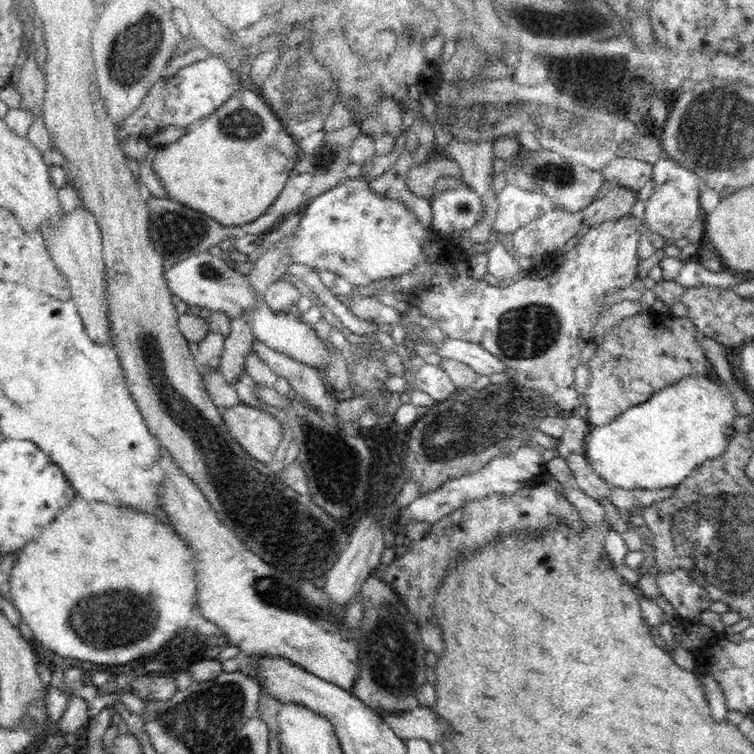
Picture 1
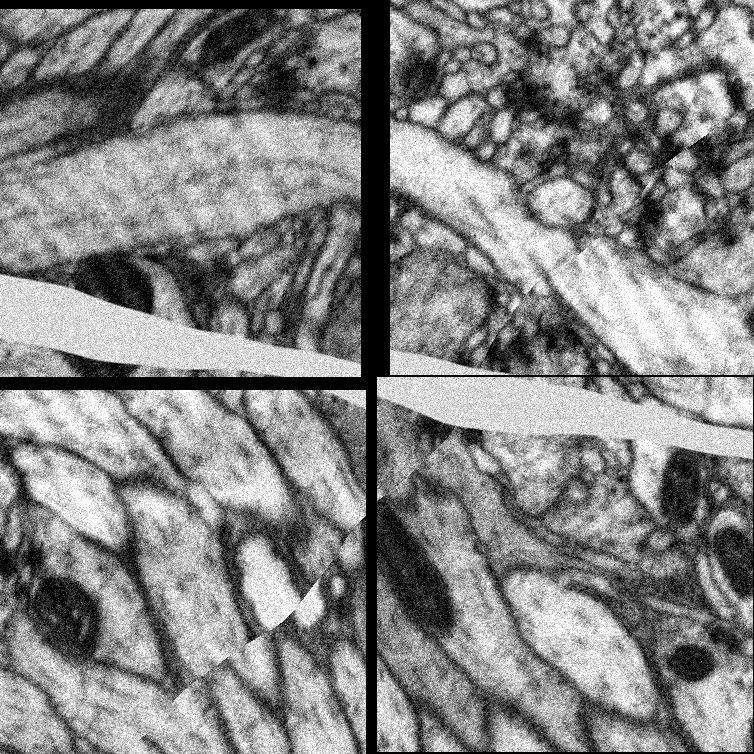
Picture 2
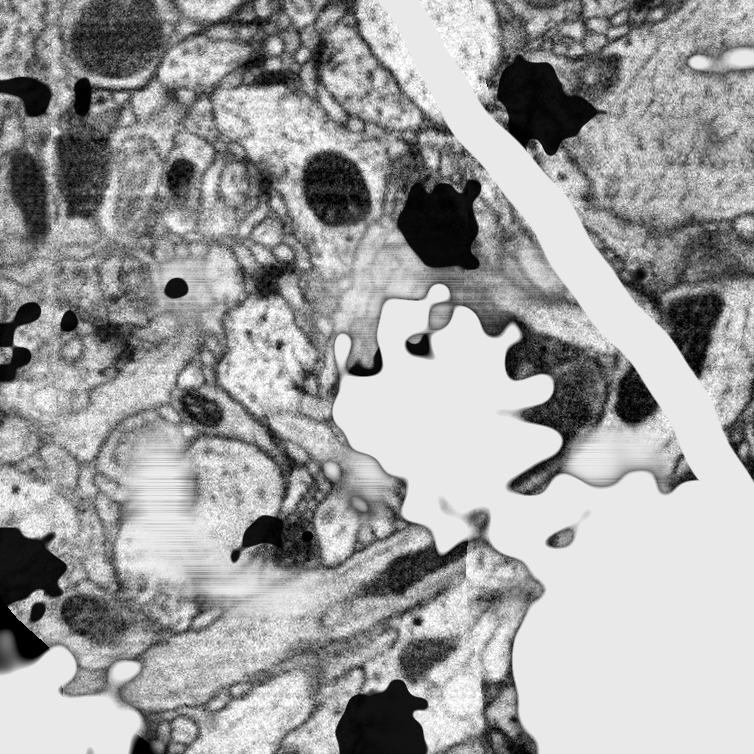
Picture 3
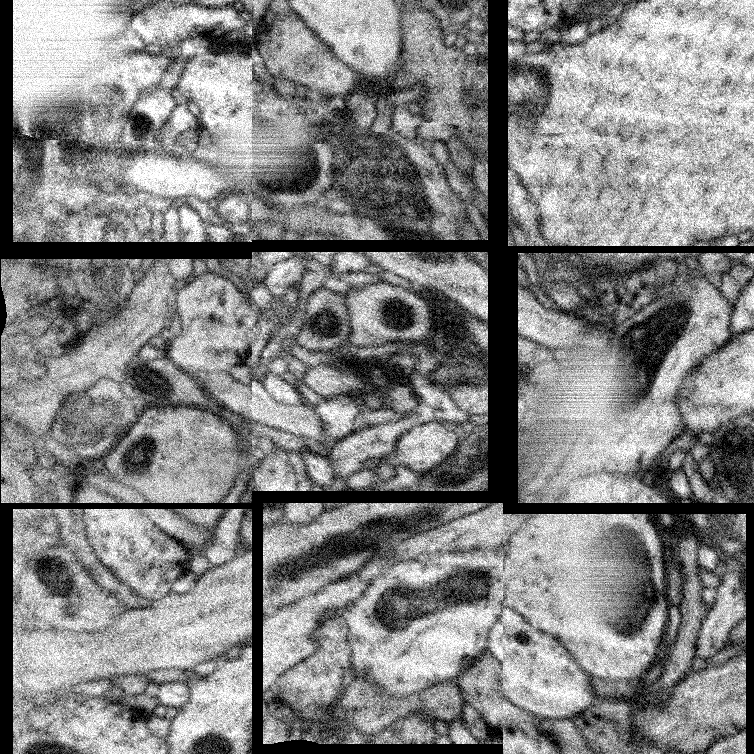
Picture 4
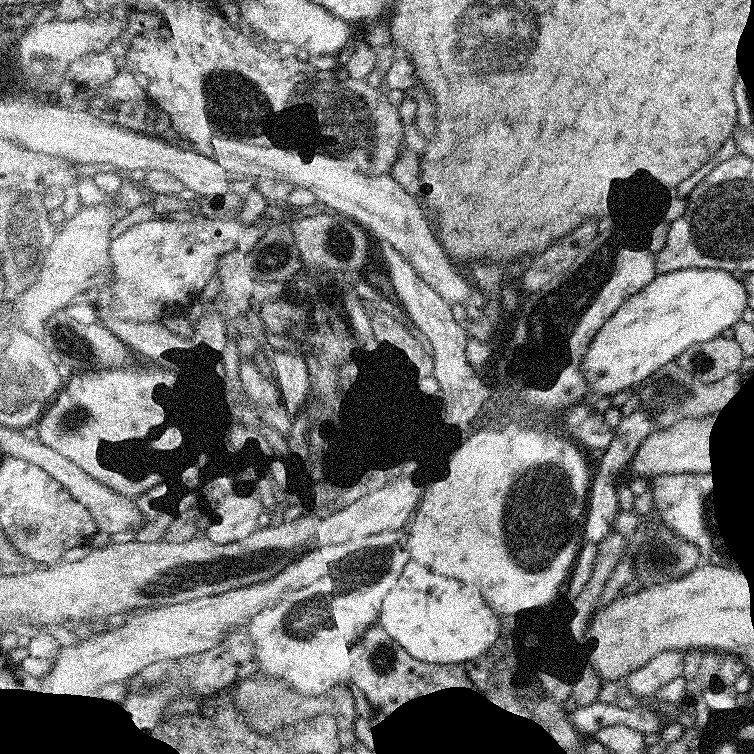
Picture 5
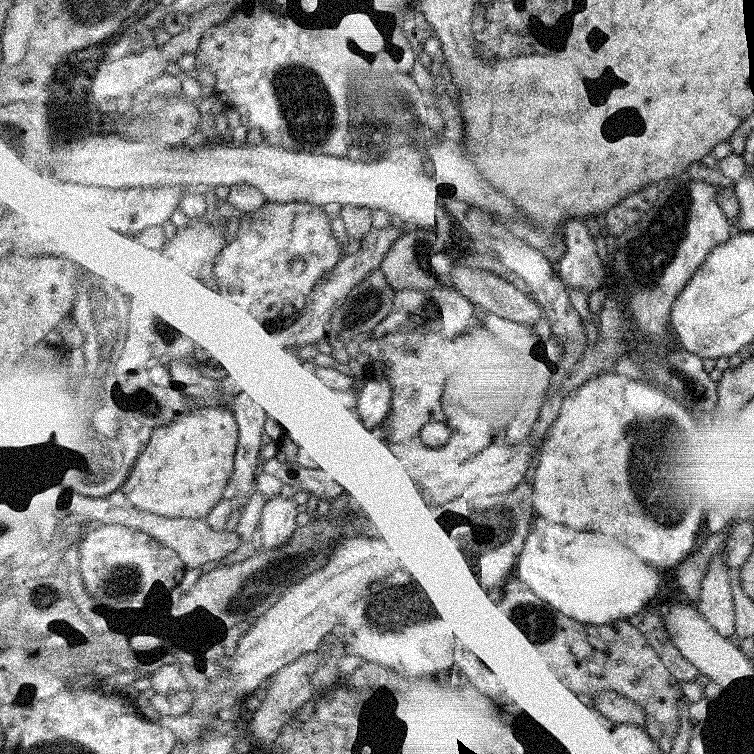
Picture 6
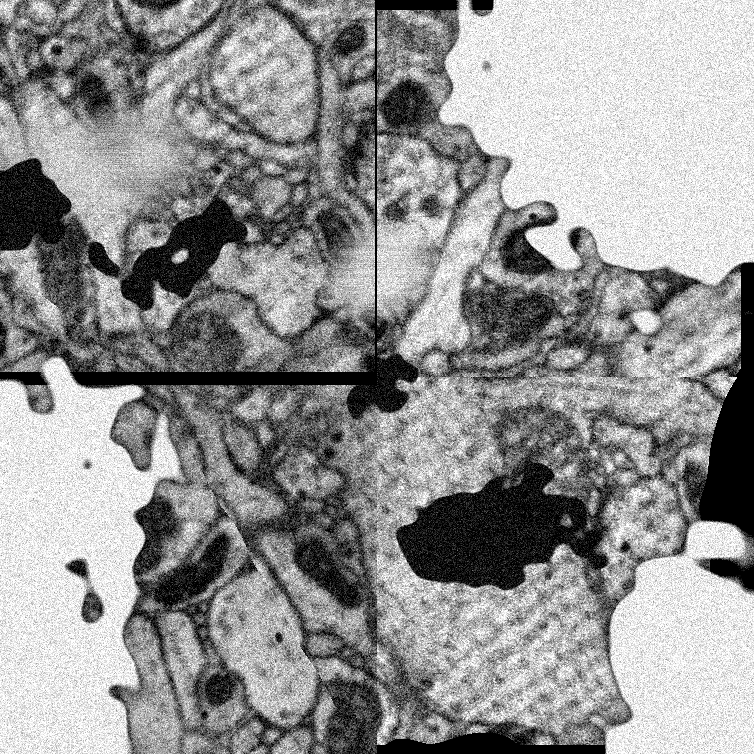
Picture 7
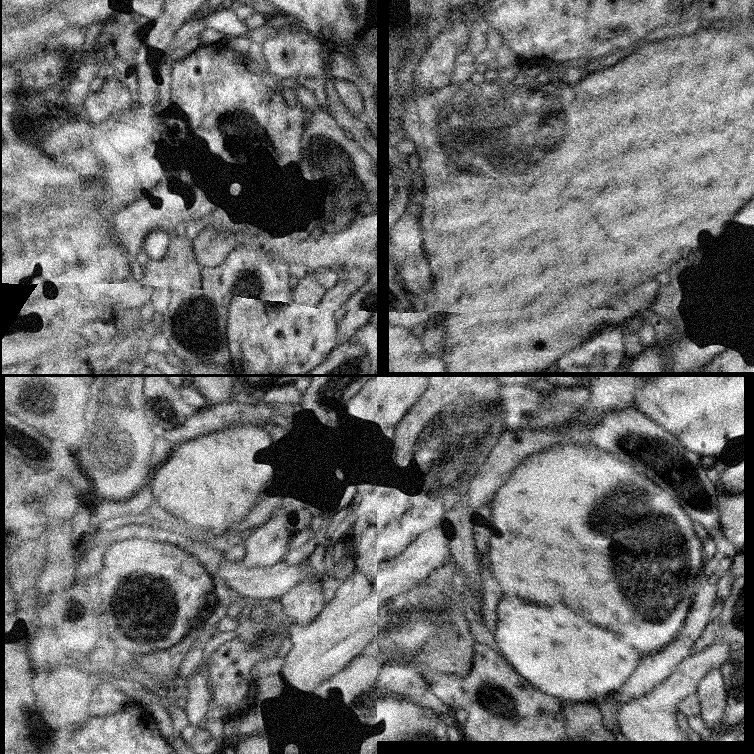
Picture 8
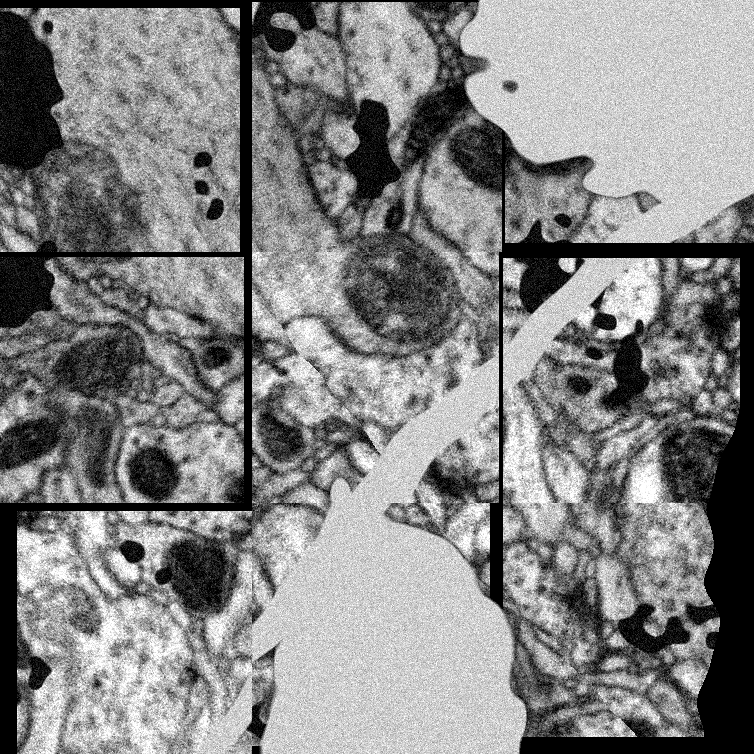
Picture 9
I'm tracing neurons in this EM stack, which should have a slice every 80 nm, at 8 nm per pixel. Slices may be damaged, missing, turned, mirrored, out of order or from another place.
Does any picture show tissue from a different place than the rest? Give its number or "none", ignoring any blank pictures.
2

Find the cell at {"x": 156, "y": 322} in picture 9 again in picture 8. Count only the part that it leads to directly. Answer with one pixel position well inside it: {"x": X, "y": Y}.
{"x": 408, "y": 240}

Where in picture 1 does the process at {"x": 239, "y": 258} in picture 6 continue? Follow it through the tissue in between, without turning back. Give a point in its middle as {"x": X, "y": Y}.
{"x": 354, "y": 234}

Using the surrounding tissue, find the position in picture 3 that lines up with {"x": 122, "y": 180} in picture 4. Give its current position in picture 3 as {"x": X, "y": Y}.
{"x": 134, "y": 223}

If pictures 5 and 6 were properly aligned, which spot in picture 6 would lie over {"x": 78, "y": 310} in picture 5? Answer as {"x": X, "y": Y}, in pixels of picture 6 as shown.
{"x": 159, "y": 373}

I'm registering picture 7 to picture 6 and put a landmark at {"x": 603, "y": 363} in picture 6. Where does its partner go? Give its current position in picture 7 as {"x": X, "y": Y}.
{"x": 213, "y": 477}

